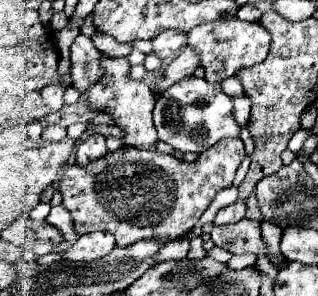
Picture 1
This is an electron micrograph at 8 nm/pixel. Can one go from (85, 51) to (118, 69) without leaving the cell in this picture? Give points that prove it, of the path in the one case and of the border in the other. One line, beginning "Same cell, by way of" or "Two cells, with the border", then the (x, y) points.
Two cells, with the border (84, 95), (104, 75), (100, 62), (101, 55)

